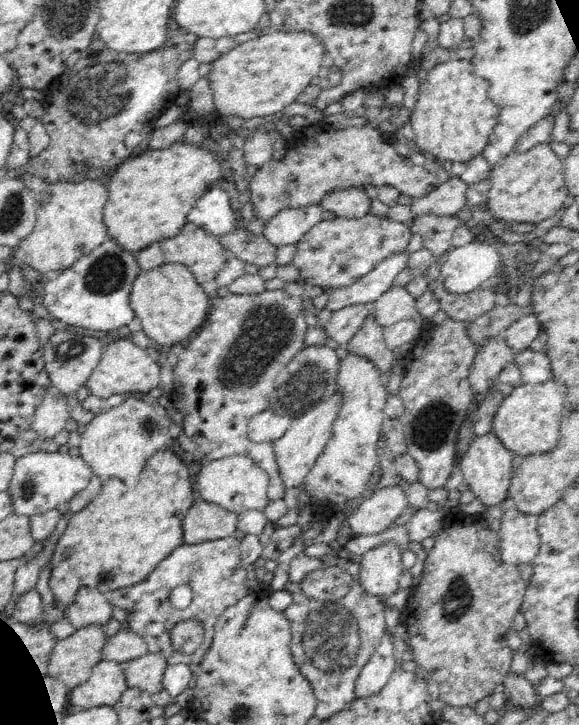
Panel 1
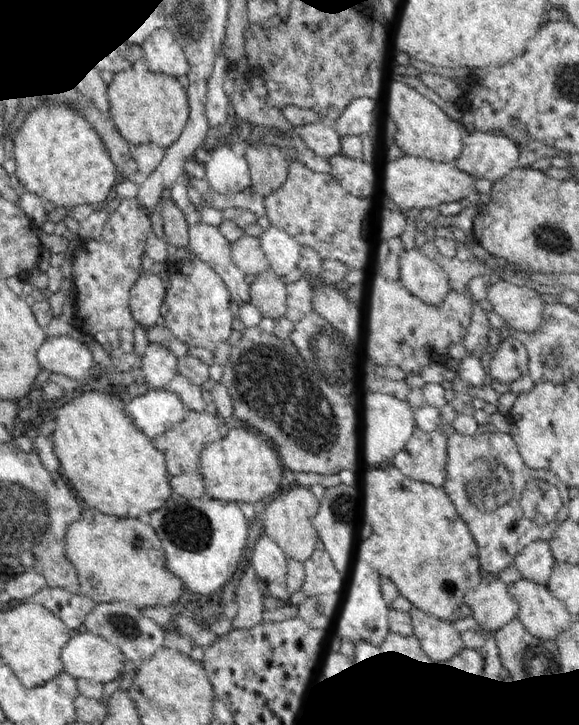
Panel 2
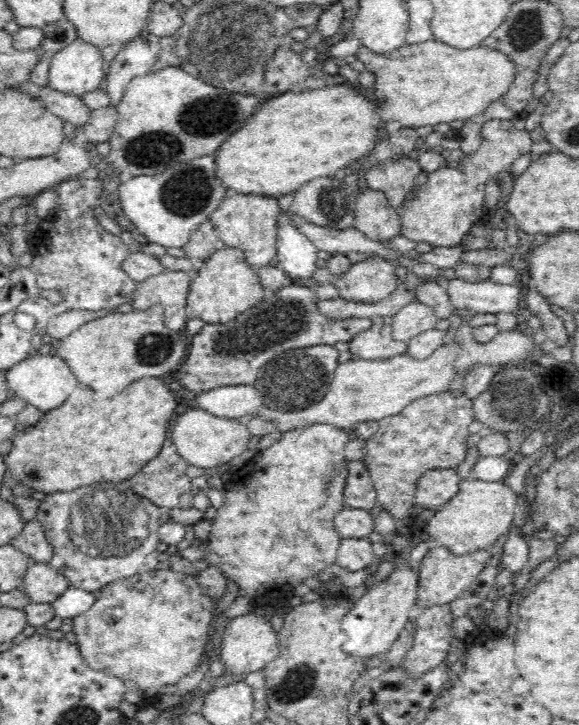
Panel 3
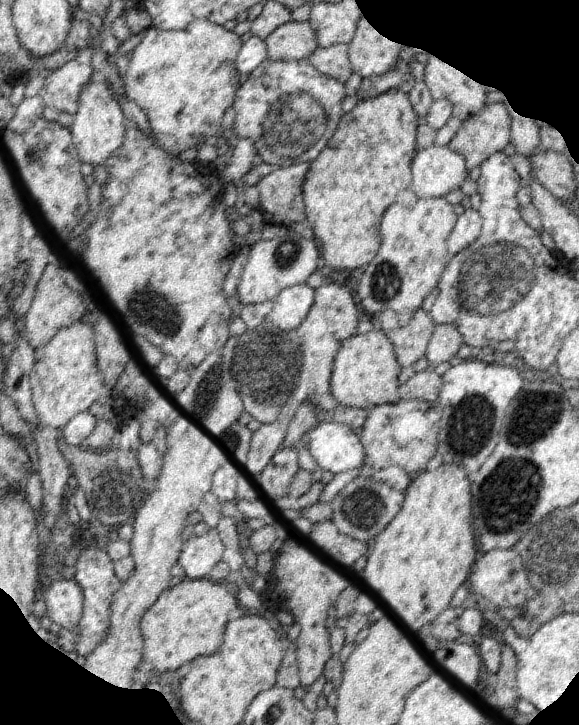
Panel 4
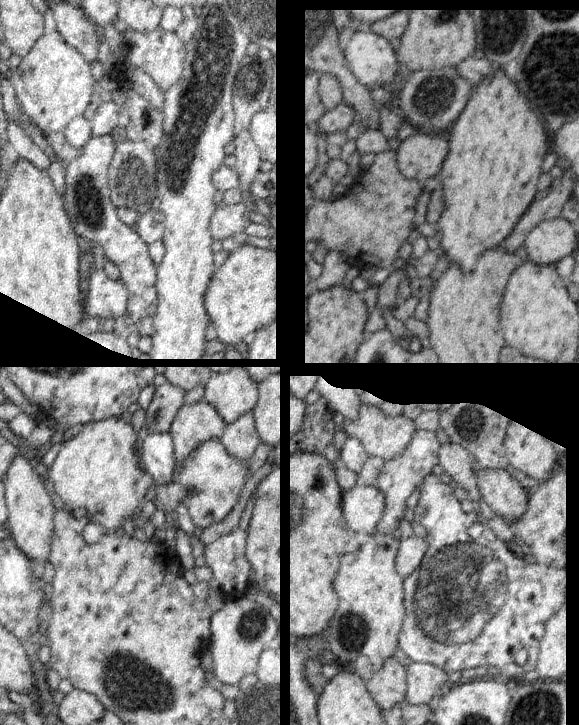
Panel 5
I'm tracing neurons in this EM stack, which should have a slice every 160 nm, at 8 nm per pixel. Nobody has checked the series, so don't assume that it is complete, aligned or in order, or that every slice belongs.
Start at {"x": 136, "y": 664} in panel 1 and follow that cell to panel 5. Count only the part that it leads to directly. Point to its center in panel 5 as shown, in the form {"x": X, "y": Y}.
{"x": 190, "y": 425}

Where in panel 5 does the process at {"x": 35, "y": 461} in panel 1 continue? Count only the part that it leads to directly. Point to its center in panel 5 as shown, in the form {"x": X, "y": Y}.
{"x": 362, "y": 508}

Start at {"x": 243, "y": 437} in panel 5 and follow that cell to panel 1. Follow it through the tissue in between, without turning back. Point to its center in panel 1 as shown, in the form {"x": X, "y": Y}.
{"x": 125, "y": 647}

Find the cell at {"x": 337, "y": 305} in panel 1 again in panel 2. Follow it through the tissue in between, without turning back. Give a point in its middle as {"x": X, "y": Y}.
{"x": 207, "y": 241}

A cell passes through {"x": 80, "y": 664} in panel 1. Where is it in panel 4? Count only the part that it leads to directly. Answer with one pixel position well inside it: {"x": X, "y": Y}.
{"x": 374, "y": 49}

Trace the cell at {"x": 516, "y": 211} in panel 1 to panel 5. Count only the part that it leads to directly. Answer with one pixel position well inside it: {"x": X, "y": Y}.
{"x": 240, "y": 298}

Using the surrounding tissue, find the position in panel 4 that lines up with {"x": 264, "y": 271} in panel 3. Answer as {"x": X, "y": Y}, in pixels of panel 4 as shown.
{"x": 361, "y": 418}

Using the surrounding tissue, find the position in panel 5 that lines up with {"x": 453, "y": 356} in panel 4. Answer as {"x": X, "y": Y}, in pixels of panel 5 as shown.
{"x": 438, "y": 677}

